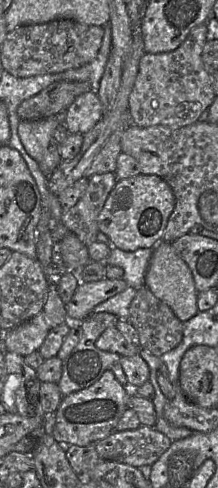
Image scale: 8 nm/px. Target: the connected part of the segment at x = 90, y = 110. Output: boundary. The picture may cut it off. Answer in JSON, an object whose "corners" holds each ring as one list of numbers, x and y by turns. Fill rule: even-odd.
{"corners":[[93,91,78,96,65,112,69,134,86,134,103,117,100,99]]}

